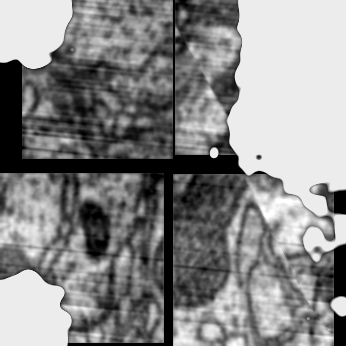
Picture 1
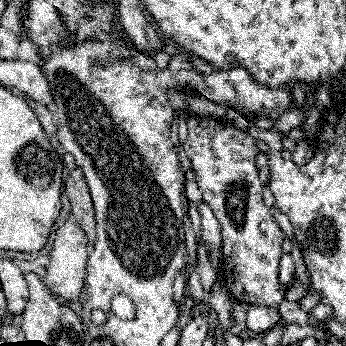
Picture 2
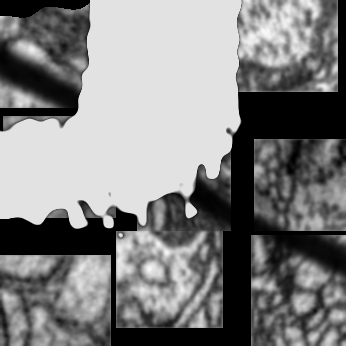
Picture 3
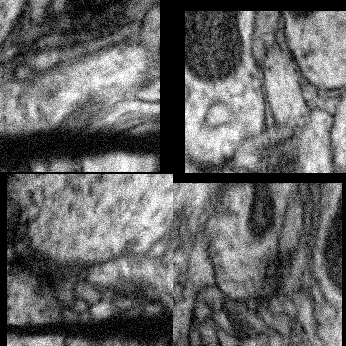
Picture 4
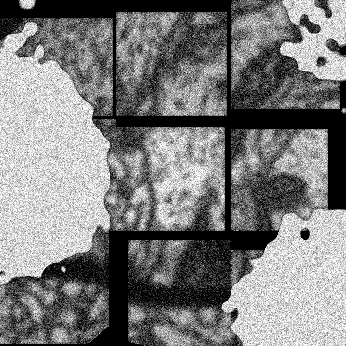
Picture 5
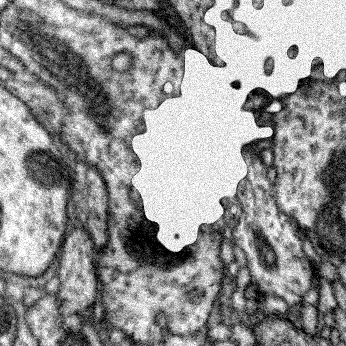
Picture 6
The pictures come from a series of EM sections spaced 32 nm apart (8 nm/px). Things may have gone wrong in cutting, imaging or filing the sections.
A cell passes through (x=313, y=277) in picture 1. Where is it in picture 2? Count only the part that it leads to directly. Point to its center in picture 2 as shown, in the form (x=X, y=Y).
(x=14, y=287)

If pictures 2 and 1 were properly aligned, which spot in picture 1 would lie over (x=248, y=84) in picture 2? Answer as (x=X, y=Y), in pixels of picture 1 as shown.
(x=147, y=70)

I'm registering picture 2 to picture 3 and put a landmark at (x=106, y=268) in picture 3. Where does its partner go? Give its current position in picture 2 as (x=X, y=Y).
(x=80, y=253)

